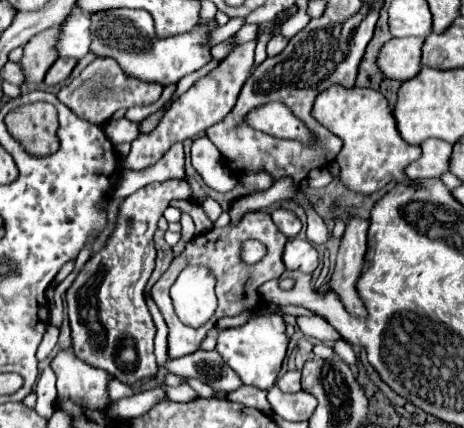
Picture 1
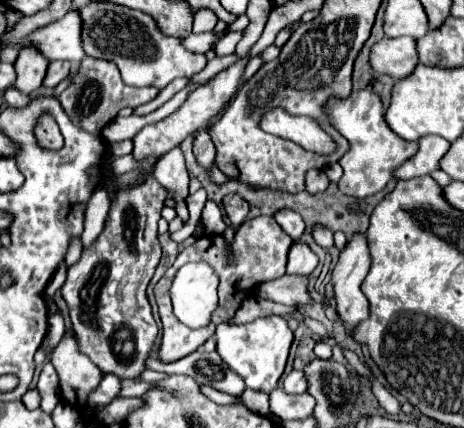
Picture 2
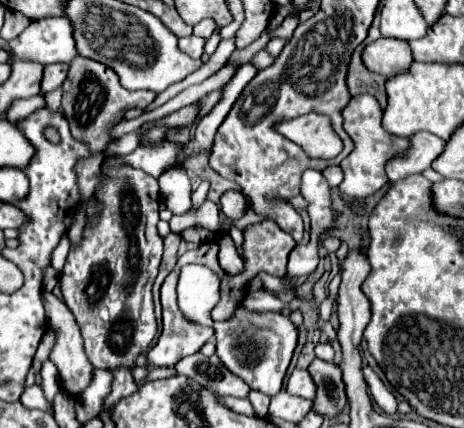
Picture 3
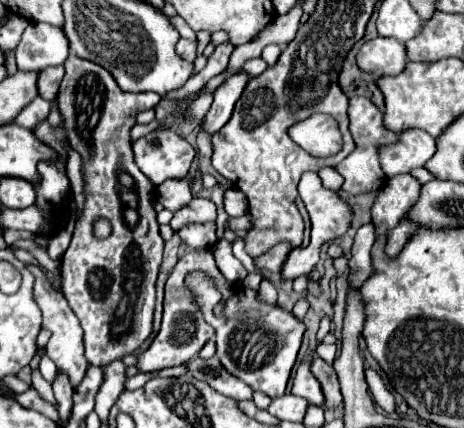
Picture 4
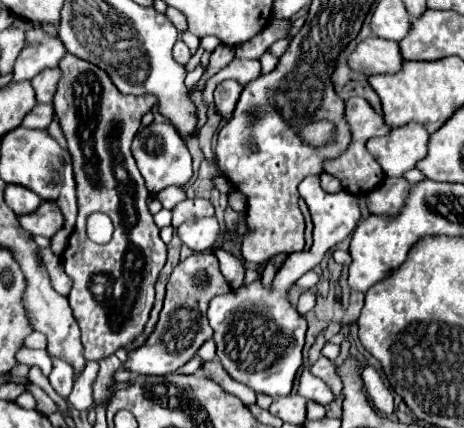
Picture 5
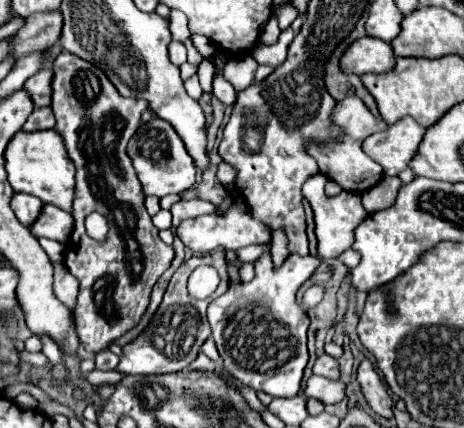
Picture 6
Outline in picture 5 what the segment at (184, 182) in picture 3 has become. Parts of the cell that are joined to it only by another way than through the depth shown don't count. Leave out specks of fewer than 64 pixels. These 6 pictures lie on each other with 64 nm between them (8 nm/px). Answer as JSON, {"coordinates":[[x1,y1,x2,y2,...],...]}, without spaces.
{"coordinates":[[168,186,162,192,158,192,158,200,166,210,172,210,180,200,186,198,186,190,180,186]]}

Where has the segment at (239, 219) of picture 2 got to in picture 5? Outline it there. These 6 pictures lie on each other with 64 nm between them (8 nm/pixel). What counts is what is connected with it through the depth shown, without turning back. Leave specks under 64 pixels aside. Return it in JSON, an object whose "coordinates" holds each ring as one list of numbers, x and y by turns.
{"coordinates":[[230,190,230,194,228,194,228,206,230,206,234,212,243,215,246,213,247,199,239,190]]}

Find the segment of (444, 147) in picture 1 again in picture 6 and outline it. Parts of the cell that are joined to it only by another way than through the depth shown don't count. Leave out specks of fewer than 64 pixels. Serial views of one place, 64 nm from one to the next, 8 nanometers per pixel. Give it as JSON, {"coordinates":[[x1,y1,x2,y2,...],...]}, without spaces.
{"coordinates":[[402,118,386,132,368,136,362,148,372,160,376,160,384,168,386,176,398,176,418,154,418,146,424,138,424,132,426,130,420,128,416,120]]}

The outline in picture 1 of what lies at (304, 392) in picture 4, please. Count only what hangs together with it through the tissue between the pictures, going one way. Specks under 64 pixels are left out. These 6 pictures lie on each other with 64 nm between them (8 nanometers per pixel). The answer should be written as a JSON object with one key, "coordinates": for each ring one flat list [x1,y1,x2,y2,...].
{"coordinates":[[286,372,284,376,280,376,276,380,276,386,282,390,282,392,298,392,300,390,300,372]]}

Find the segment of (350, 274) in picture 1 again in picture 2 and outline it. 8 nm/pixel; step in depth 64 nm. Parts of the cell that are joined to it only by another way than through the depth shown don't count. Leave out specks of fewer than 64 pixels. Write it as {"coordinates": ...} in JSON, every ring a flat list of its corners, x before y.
{"coordinates":[[354,234,340,252,338,264,332,270,332,286,336,310,346,326,356,326,368,318,368,300,360,290,370,268,366,234]]}

